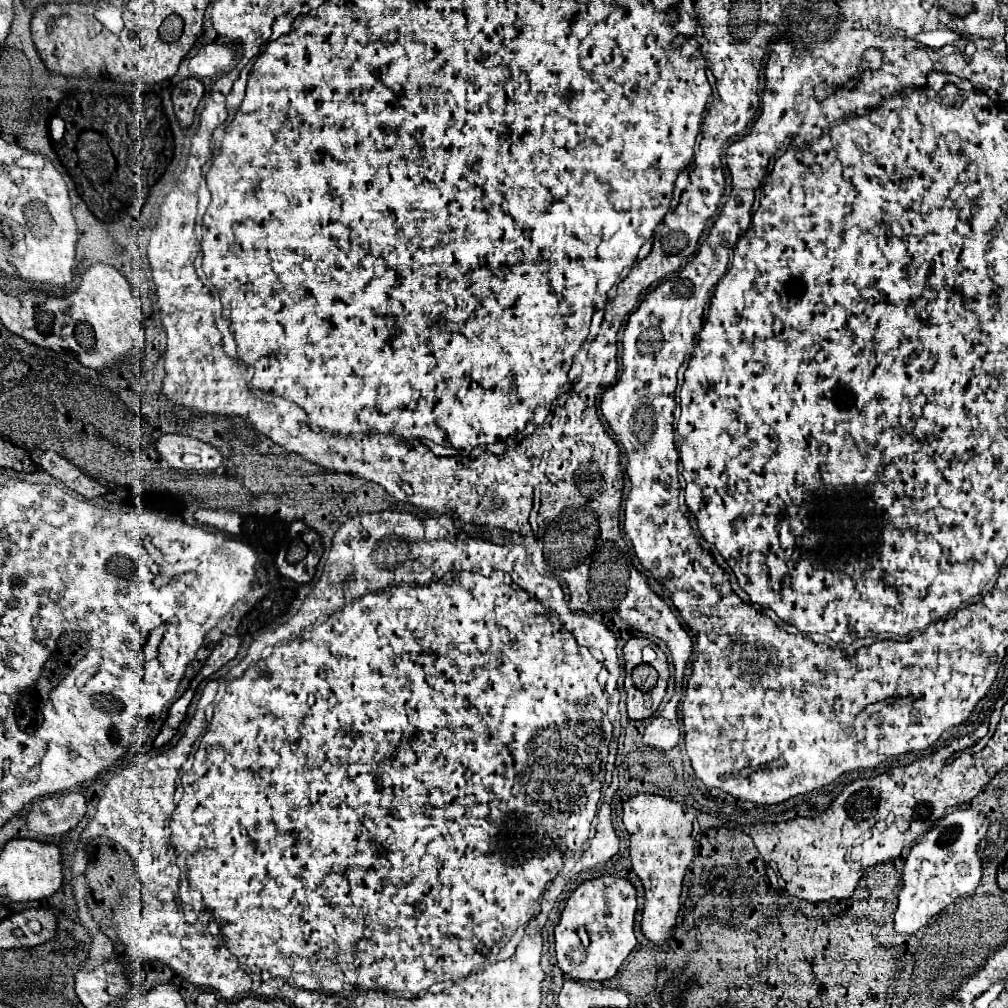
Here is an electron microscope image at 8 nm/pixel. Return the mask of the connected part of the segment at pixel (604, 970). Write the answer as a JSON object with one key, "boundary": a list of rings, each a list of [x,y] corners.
{"boundary":[[[600,876],[580,884],[566,900],[566,908],[554,930],[554,952],[560,970],[578,982],[602,982],[612,978],[636,946],[636,910],[636,888],[626,878]]]}

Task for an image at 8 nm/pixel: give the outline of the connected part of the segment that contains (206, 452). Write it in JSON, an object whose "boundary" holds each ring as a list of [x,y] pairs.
{"boundary":[[[162,434],[156,440],[156,452],[174,468],[214,470],[222,462],[216,448],[182,434]]]}

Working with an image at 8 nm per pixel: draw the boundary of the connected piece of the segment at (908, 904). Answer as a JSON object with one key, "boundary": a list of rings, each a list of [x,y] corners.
{"boundary":[[[972,810],[950,812],[940,818],[910,850],[904,862],[904,884],[898,894],[898,908],[894,914],[894,930],[900,934],[914,934],[942,912],[958,896],[976,890],[982,878],[982,864],[976,854],[978,842],[984,838],[988,822],[982,814]]]}

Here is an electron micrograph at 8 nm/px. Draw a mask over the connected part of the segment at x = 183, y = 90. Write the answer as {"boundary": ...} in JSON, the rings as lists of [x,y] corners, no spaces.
{"boundary":[[[186,78],[178,82],[178,86],[172,92],[172,102],[174,102],[174,112],[180,122],[180,128],[188,128],[194,120],[194,110],[204,94],[204,84],[196,78]]]}

